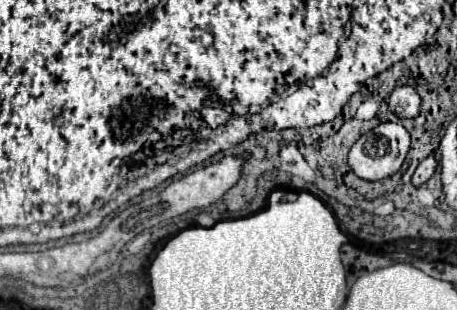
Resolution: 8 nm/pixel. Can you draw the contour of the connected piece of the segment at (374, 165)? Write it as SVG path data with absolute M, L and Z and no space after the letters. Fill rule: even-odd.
M379 123L369 133L361 135L361 139L351 147L349 151L349 165L365 181L381 181L391 177L401 169L401 163L405 161L405 155L409 151L409 133L399 123Z

